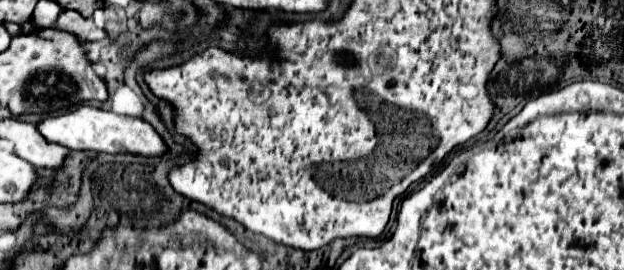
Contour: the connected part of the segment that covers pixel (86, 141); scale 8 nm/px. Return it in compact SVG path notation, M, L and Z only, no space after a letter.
M83 105L59 117L47 117L37 125L37 129L41 131L43 137L47 137L47 141L59 143L73 151L97 151L97 153L111 153L111 155L131 153L141 157L161 157L169 151L161 135L145 119L119 115L113 111L89 107L89 105Z

